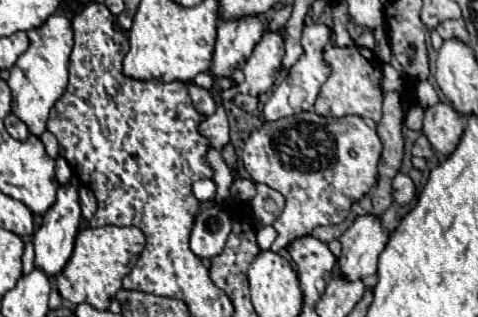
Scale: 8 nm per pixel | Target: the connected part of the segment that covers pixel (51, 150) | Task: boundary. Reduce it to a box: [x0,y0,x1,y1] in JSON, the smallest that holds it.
[41,132,59,158]

